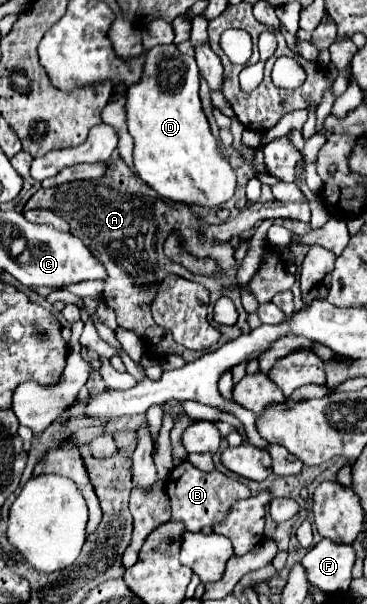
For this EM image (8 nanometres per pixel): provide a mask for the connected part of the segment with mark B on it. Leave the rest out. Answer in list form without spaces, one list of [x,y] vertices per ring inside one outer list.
[[[183,460],[179,466],[173,468],[171,476],[167,478],[167,494],[171,498],[173,518],[183,520],[189,532],[199,532],[203,526],[213,526],[217,522],[223,522],[235,502],[251,496],[249,488],[243,482],[231,480],[219,470],[203,472],[195,468],[189,460]]]

